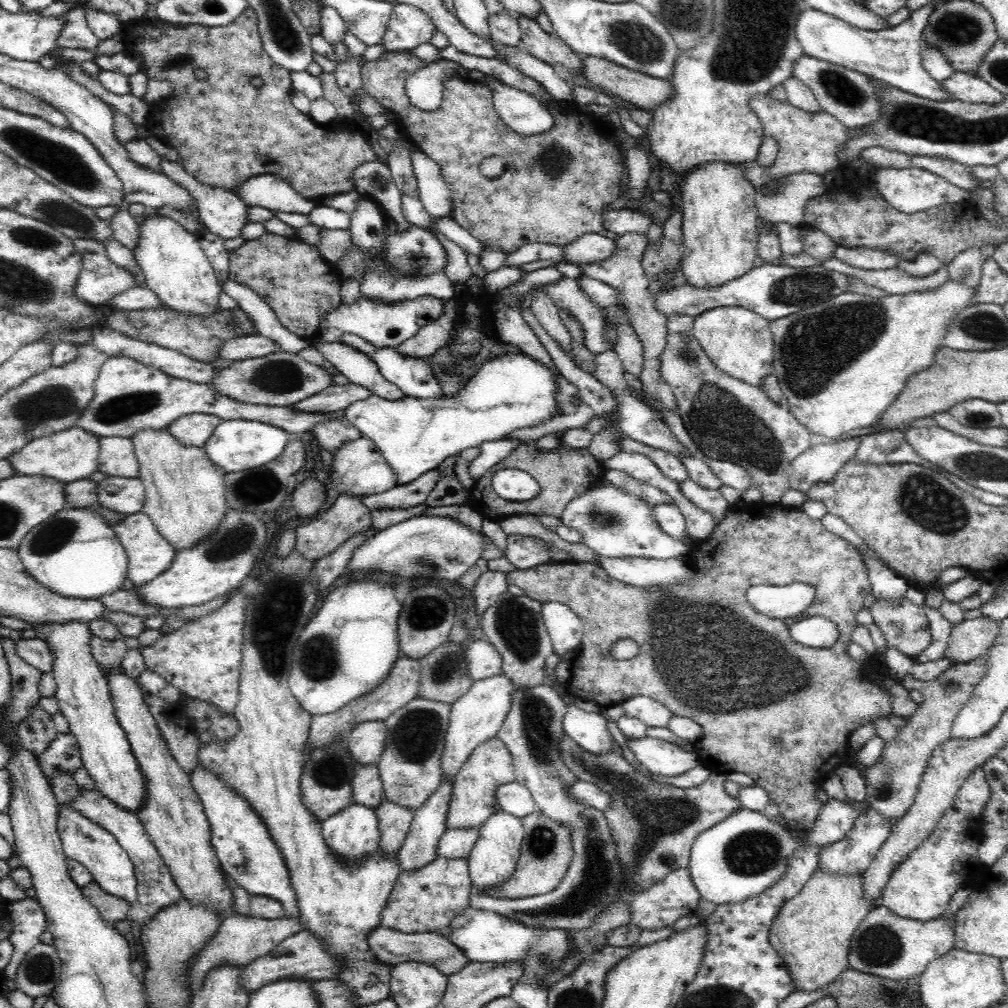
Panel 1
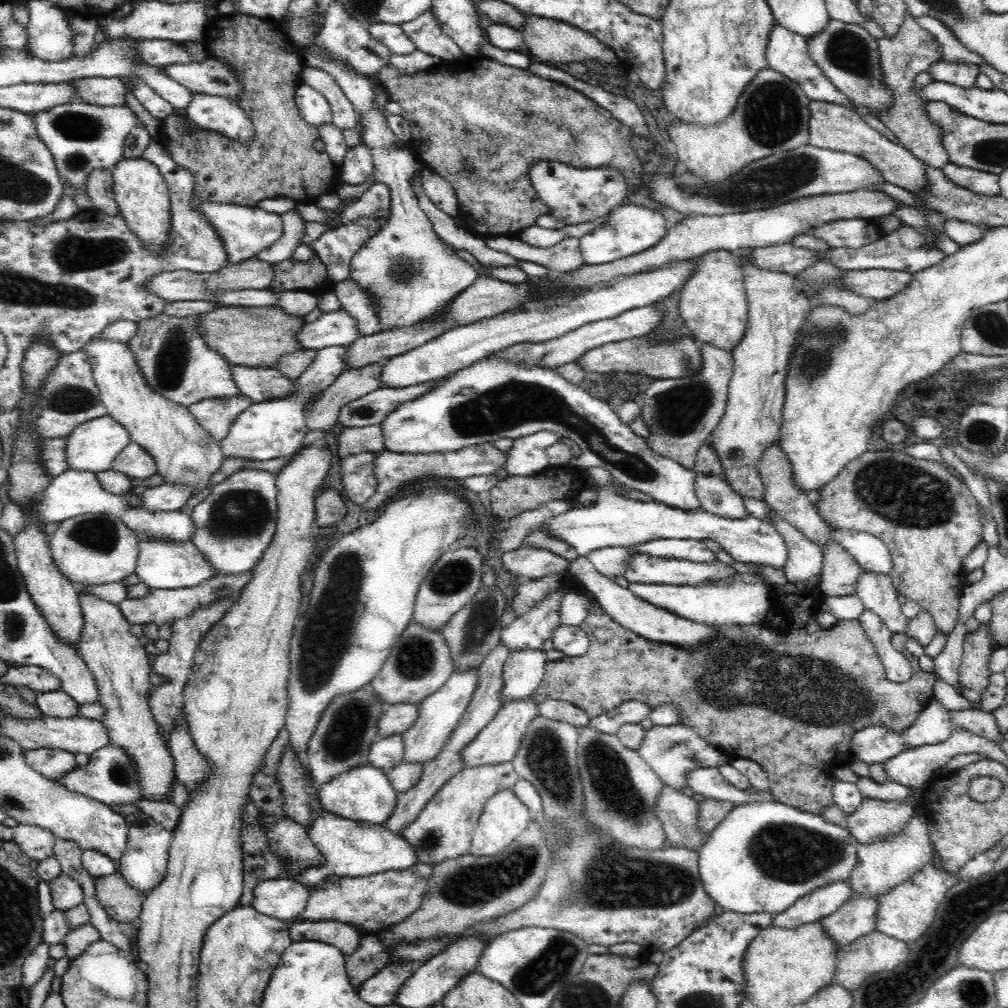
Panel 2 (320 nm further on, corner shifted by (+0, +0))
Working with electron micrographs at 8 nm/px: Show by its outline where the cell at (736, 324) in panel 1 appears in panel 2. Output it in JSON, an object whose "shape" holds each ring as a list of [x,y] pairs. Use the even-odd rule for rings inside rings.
{"shape":[[[712,250],[686,261],[692,265],[692,272],[680,290],[680,314],[699,342],[730,352],[748,326],[747,297],[738,259],[730,250]]]}

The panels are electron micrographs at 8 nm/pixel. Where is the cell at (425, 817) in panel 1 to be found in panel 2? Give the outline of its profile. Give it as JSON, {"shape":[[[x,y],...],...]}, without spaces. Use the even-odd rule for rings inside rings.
{"shape":[[[530,696],[520,701],[504,703],[495,718],[492,719],[477,735],[471,744],[461,752],[465,767],[473,768],[491,764],[511,762],[520,748],[527,726],[536,718],[540,718],[540,704]]]}

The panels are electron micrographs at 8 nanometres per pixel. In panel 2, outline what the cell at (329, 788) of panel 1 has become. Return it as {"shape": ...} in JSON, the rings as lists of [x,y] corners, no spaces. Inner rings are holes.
{"shape":[[[372,680],[358,690],[342,692],[332,698],[315,726],[308,747],[307,768],[318,785],[326,785],[332,778],[366,761],[372,740],[378,734],[379,720],[387,707],[374,692]]]}

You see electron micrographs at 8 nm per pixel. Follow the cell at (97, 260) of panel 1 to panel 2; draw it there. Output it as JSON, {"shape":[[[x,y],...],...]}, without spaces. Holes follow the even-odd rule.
{"shape":[[[248,258],[227,264],[224,268],[213,273],[193,273],[186,270],[175,270],[167,273],[154,275],[146,284],[146,289],[152,295],[164,299],[170,303],[175,301],[210,301],[216,296],[228,294],[228,292],[240,292],[240,290],[263,290],[271,288],[275,277],[274,263],[264,262],[257,258]]]}

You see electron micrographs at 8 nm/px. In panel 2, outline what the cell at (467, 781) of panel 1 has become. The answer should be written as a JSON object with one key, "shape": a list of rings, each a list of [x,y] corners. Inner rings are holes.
{"shape":[[[503,762],[473,768],[465,767],[460,774],[446,782],[424,804],[420,814],[412,822],[408,822],[400,832],[400,836],[414,849],[416,863],[434,866],[448,859],[468,855],[473,830],[484,808],[484,802],[504,788],[513,788],[519,780],[514,765],[511,762]]]}

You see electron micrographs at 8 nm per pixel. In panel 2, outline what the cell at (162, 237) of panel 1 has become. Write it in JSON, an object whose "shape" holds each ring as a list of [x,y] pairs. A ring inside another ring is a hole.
{"shape":[[[122,156],[112,170],[112,177],[115,202],[128,227],[146,248],[153,252],[162,252],[169,241],[171,205],[169,189],[160,169],[150,160],[144,159],[144,156]]]}

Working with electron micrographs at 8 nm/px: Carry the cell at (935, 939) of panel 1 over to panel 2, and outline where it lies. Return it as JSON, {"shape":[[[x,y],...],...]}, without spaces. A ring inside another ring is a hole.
{"shape":[[[876,930],[861,936],[854,942],[838,948],[833,982],[841,984],[849,991],[856,990],[868,976],[882,971],[889,972],[898,966],[908,956],[908,945]]]}

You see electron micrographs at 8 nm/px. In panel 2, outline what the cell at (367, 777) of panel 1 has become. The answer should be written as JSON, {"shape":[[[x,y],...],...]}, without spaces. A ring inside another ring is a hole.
{"shape":[[[392,734],[371,744],[366,761],[387,774],[403,761],[404,749],[402,735]]]}

